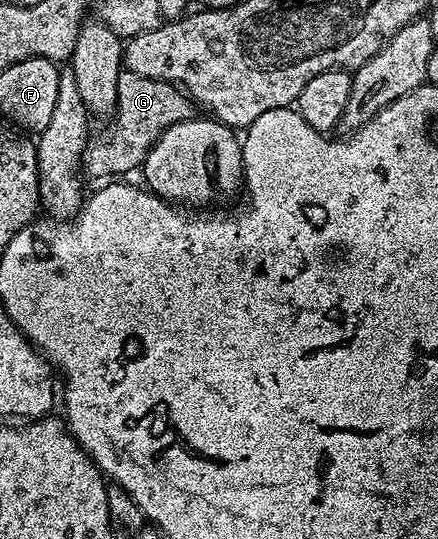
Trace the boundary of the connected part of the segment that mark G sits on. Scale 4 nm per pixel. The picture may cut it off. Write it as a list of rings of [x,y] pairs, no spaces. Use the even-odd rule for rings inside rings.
[[[122,71],[118,75],[118,99],[114,114],[116,126],[105,137],[98,138],[96,145],[92,143],[87,146],[83,156],[83,172],[92,177],[104,177],[100,179],[116,179],[119,173],[139,170],[160,134],[174,127],[174,123],[193,120],[192,109],[192,98],[179,85]]]

